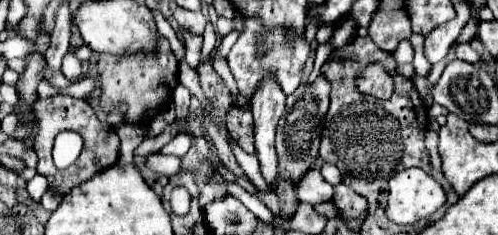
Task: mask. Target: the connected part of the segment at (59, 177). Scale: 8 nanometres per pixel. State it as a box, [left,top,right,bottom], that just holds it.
[32,93,118,197]

